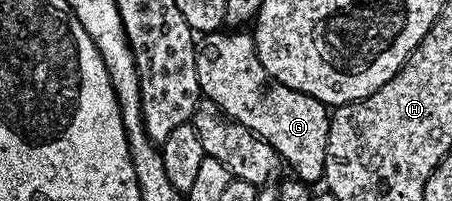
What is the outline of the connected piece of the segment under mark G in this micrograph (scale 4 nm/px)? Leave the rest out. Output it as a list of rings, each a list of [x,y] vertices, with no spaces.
[[[221,29],[207,32],[196,44],[196,72],[201,96],[234,121],[246,125],[246,129],[266,140],[280,155],[287,170],[288,167],[292,170],[289,172],[295,178],[309,185],[315,185],[316,182],[319,184],[323,180],[326,169],[326,141],[330,133],[329,108],[322,101],[272,79],[270,73],[266,73],[262,61],[258,61],[255,38],[247,30]]]

